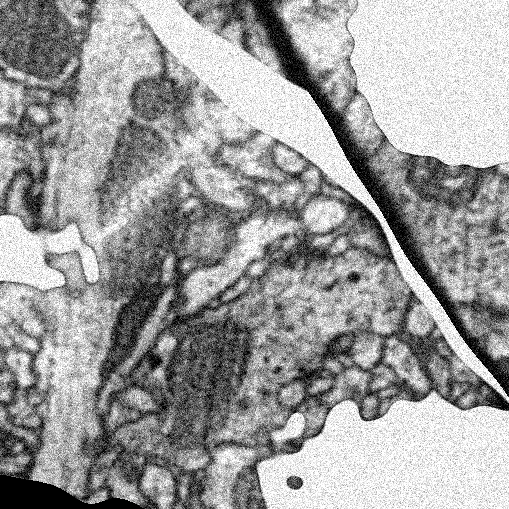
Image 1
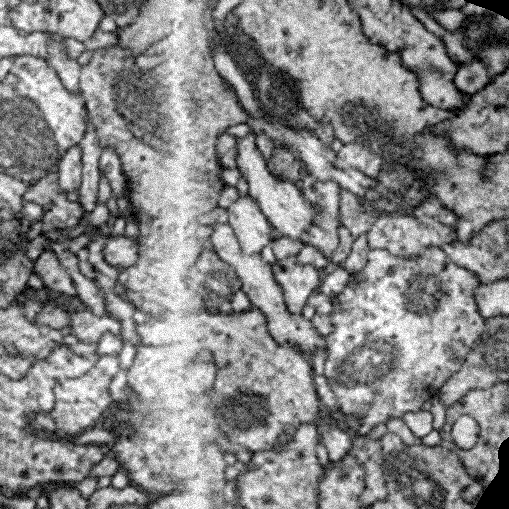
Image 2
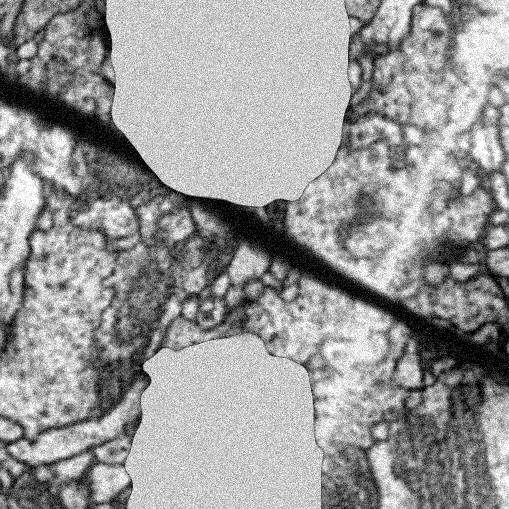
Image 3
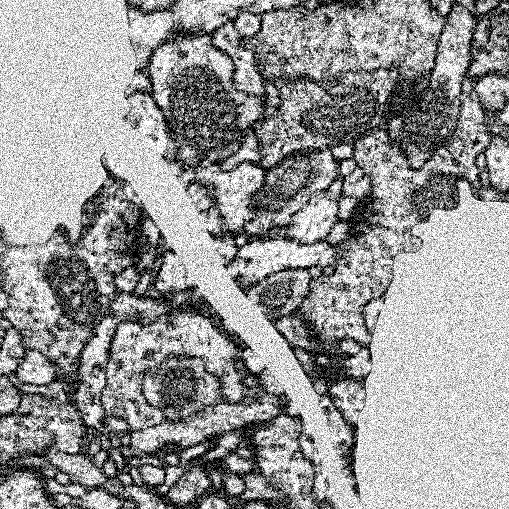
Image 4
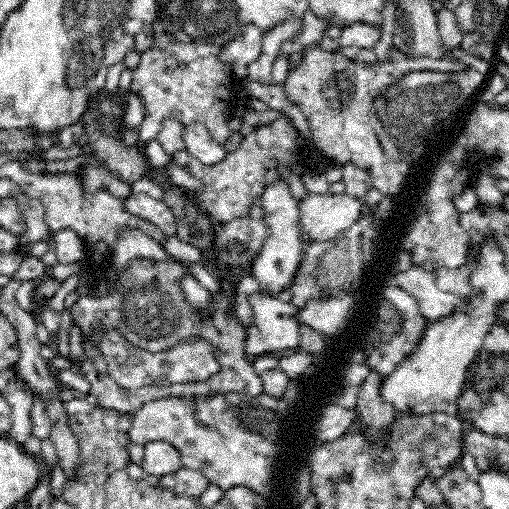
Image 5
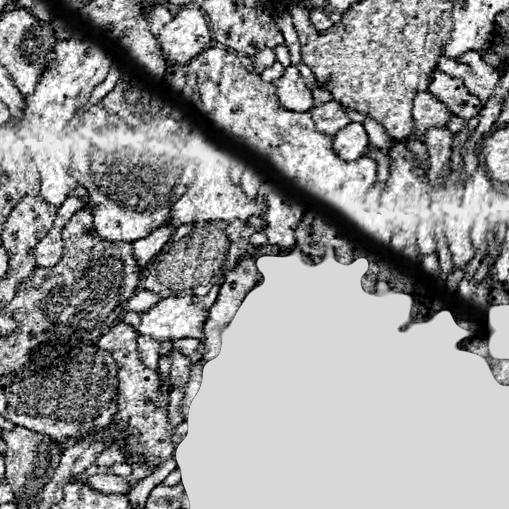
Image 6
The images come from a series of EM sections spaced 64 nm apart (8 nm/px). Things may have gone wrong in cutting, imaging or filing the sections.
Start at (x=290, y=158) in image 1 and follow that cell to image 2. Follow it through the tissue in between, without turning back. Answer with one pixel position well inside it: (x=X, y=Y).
(x=310, y=253)

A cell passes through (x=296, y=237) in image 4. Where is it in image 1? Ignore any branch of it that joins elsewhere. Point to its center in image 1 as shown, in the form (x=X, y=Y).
(x=322, y=215)

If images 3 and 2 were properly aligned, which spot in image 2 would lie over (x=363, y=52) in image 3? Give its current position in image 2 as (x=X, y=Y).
(x=345, y=481)

